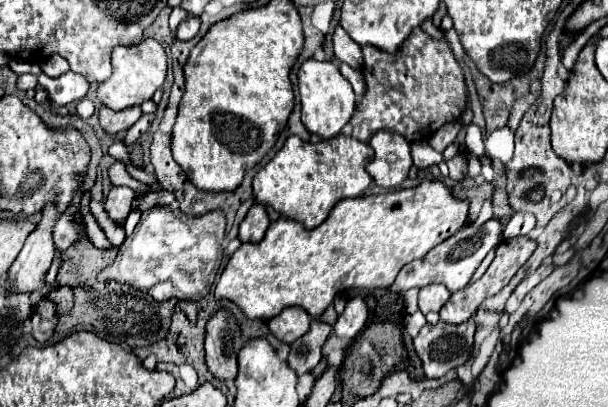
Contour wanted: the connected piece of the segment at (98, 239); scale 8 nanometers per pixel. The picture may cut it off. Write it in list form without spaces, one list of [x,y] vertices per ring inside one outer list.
[[[83,194],[83,206],[81,206],[81,214],[85,218],[85,226],[87,226],[87,234],[91,238],[91,242],[97,246],[97,248],[111,248],[111,242],[107,240],[107,236],[103,234],[103,230],[99,228],[95,216],[89,212],[89,194]]]

